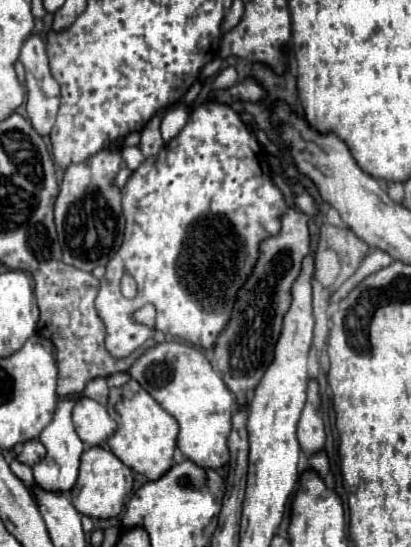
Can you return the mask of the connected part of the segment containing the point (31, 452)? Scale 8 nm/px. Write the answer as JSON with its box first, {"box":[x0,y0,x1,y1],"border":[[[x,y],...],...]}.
{"box":[18,439,46,467],"border":[[[32,439],[32,441],[26,441],[24,443],[24,449],[22,453],[18,455],[18,459],[30,467],[34,467],[38,461],[42,461],[42,457],[46,455],[46,449],[44,445],[38,441],[38,439]]]}

